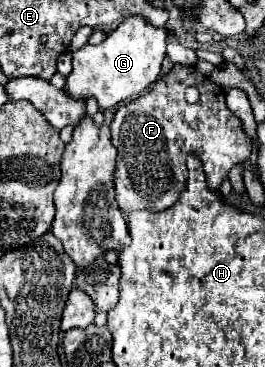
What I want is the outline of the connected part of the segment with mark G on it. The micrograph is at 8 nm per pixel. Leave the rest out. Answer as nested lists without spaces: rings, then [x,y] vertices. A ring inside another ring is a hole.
[[[143,17],[123,21],[99,45],[85,45],[73,51],[73,71],[67,75],[65,93],[71,99],[97,99],[101,111],[117,105],[127,97],[137,97],[159,79],[161,63],[165,59],[167,33],[161,27],[149,25]]]

